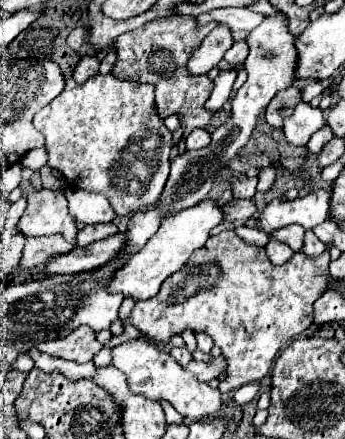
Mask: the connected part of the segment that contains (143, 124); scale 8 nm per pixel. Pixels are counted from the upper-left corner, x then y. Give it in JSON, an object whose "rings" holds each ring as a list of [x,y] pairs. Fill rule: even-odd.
{"rings":[[[97,74],[83,84],[65,88],[57,100],[49,102],[35,114],[33,126],[47,138],[47,164],[67,182],[75,184],[71,188],[103,194],[111,202],[117,216],[147,210],[157,202],[169,176],[173,134],[163,124],[163,118],[157,116],[153,84],[137,84],[135,80],[117,80],[113,74]]]}

